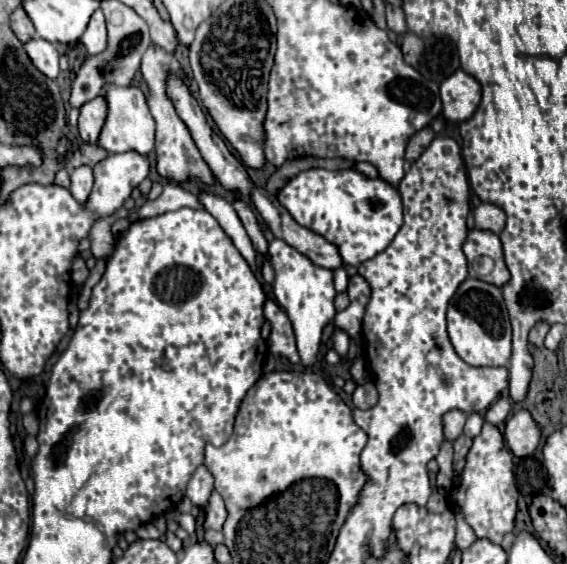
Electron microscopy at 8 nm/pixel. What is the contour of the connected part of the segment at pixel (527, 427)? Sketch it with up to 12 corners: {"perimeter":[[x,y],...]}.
{"perimeter":[[528,410],[504,424],[504,442],[518,458],[530,456],[540,440]]}

